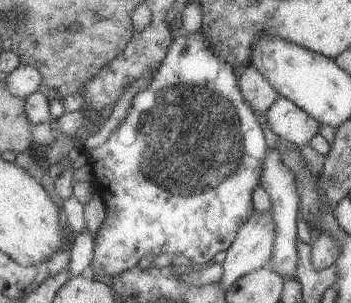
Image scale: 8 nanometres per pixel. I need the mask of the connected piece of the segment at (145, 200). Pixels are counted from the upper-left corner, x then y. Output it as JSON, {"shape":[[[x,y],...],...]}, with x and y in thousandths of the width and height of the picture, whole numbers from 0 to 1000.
{"shape":[[[567,92],[564,106],[530,119],[507,109],[507,119],[496,125],[493,149],[481,155],[467,201],[430,254],[425,290],[385,317],[345,413],[319,429],[308,465],[262,492],[251,515],[268,571],[262,601],[296,667],[302,700],[291,743],[274,769],[271,851],[259,868],[268,911],[293,924],[353,904],[356,894],[387,881],[422,842],[444,848],[459,835],[519,838],[530,855],[541,855],[556,881],[581,878],[604,861],[604,848],[621,828],[638,828],[655,815],[667,795],[672,759],[724,696],[715,663],[718,630],[738,611],[744,545],[755,492],[764,485],[749,426],[729,399],[726,373],[712,360],[689,304],[678,294],[681,267],[667,248],[667,218],[624,191],[624,175],[610,165],[584,119],[570,112]]]}

